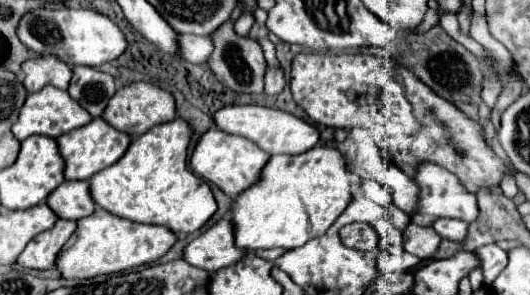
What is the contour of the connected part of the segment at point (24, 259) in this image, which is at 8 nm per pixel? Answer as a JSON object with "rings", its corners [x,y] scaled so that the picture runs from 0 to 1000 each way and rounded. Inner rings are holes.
{"rings":[[[111,746],[96,780],[66,800],[51,827],[51,841],[40,854],[32,888],[47,908],[70,908],[70,915],[100,908],[111,847],[130,814],[130,800],[142,786],[142,773],[145,773],[145,753]]]}

